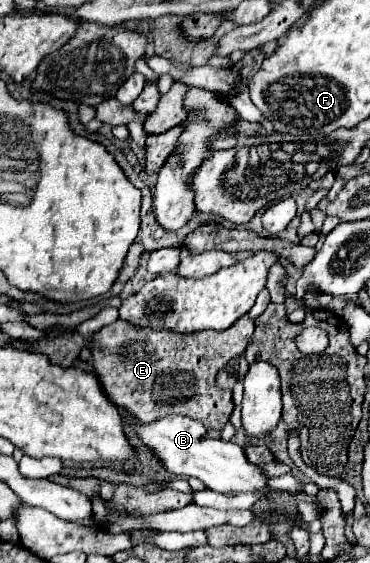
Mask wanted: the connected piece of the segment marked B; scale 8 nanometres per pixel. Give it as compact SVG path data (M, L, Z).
M163 416L153 424L133 420L141 444L155 454L161 466L175 476L199 478L207 488L215 492L253 492L267 486L267 476L259 466L251 464L241 446L223 440L211 440L205 426L199 420L187 416Z

